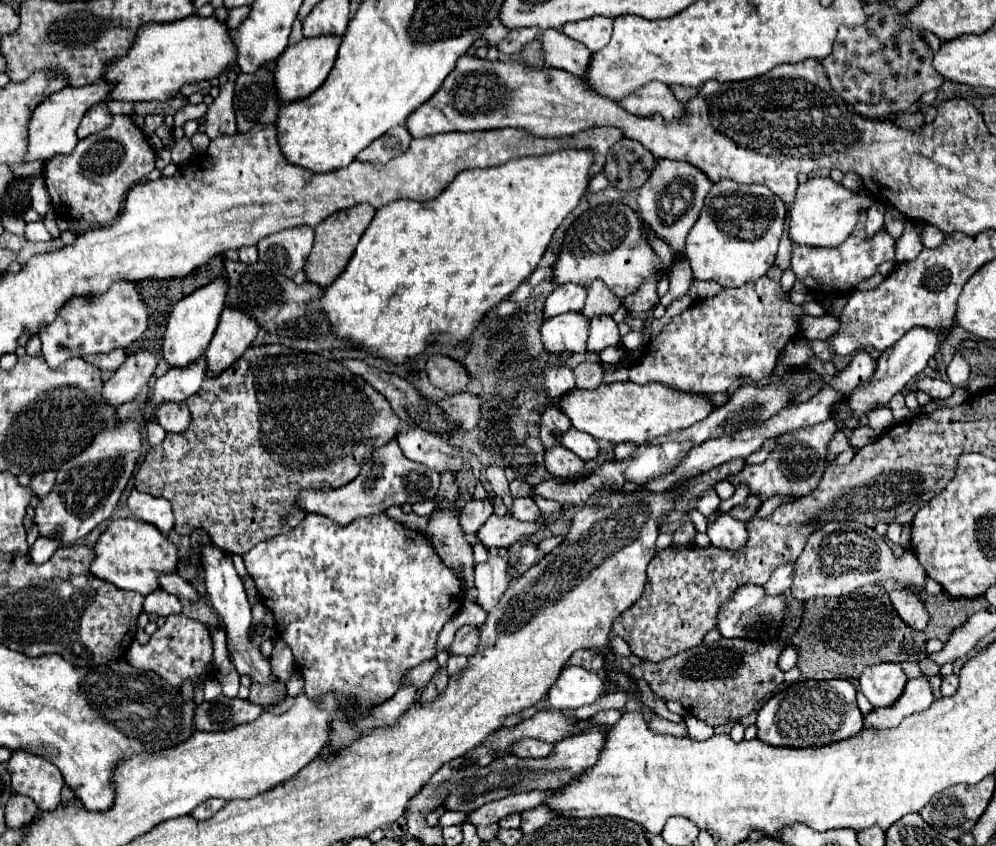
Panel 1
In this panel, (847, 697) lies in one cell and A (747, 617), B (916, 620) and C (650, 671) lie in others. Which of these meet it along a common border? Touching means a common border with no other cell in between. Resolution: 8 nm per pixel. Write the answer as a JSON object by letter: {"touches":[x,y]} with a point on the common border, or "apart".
{"A":"apart","B":"apart","C":{"touches":[769,698]}}

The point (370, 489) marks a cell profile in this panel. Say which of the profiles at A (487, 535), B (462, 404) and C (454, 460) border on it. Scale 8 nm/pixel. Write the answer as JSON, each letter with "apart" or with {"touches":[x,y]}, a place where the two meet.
{"A":"apart","B":"apart","C":{"touches":[414,460]}}

